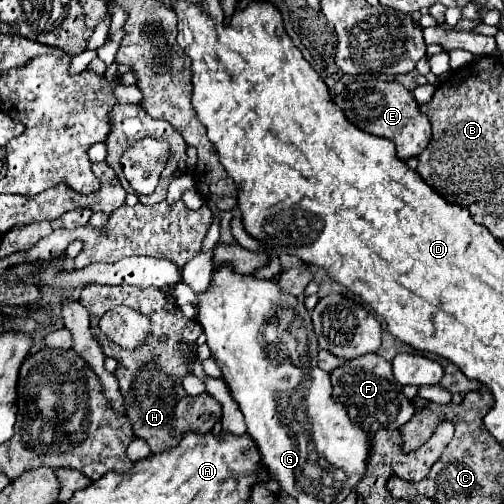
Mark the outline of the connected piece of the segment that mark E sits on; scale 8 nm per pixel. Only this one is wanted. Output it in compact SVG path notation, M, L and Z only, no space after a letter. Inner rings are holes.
M354 80L344 86L340 94L334 96L336 106L344 112L344 116L360 130L370 132L374 136L388 138L396 144L396 156L400 160L408 160L412 156L418 156L422 150L426 150L432 132L430 132L430 120L418 110L418 104L410 90L406 90L398 82L384 82L384 80Z

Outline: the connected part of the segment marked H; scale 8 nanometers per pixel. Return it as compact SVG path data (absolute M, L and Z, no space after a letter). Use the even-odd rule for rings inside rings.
M100 284L86 285L80 294L80 304L88 309L90 314L90 330L94 338L100 342L102 352L114 360L118 360L118 368L114 376L120 382L120 392L124 398L126 416L132 422L134 434L138 438L144 438L150 444L150 450L162 452L166 448L172 448L180 442L182 434L188 430L194 430L198 434L206 434L212 430L212 426L222 418L222 406L218 410L218 402L210 394L200 396L188 396L182 388L184 376L188 376L188 362L186 354L192 350L196 338L200 336L202 328L196 320L188 320L182 316L180 306L166 300L162 290L158 288L134 288L134 286L100 286ZM128 298L136 298L136 312L150 318L152 328L150 336L146 336L144 344L140 344L134 350L118 348L112 340L102 336L98 322L100 318L118 308L126 306ZM176 346L184 346L184 352L176 352Z

